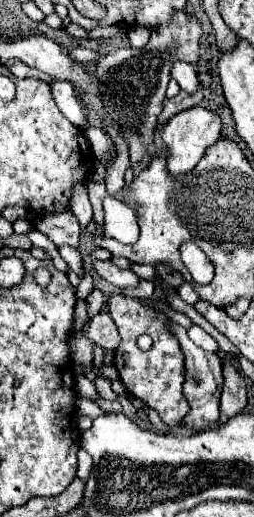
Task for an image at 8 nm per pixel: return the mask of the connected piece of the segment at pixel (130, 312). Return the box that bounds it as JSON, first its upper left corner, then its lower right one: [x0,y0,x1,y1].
[107,281,189,427]

